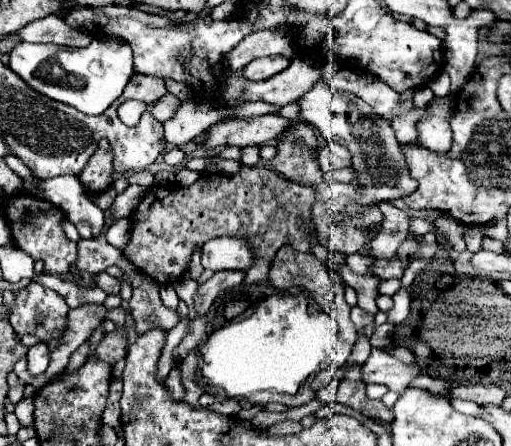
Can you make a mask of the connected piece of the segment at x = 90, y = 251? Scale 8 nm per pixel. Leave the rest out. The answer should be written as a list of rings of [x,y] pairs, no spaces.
[[[112,209],[104,211],[104,227],[98,237],[94,239],[80,239],[78,241],[78,261],[76,269],[86,273],[100,273],[110,265],[118,265],[122,253],[106,241],[106,231],[112,225]]]

